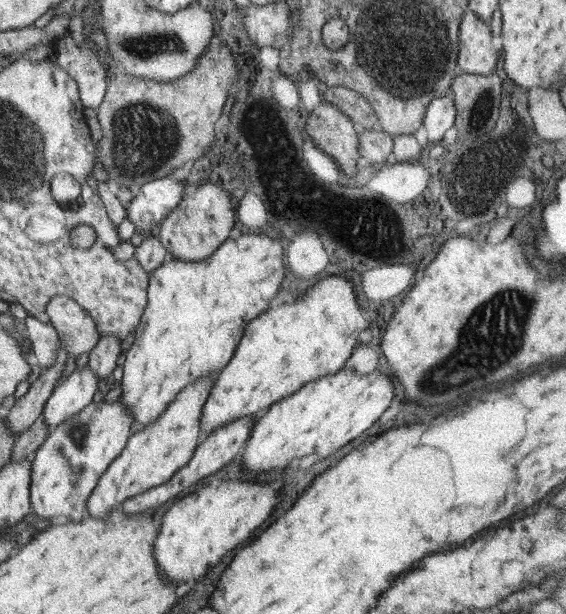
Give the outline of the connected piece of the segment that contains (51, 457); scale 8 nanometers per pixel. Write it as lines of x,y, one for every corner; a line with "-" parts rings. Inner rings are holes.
121,396
114,404
108,404
106,400
101,400
101,402
91,402
90,405
85,406
85,409
78,412
72,418
68,418
65,422
62,422
59,426
51,429
51,433
45,439
45,442
34,452
31,456
32,467
33,467
33,479
32,479
32,503
33,503
33,512
39,518
45,518
45,520
50,520
52,523
55,521
73,521
79,522
83,520
87,515
87,499
90,497
90,494
93,492
93,489
97,486
97,483
101,479
101,475
107,471
108,466
121,454
121,451
125,448
129,437
132,435
134,429
132,428
132,414
130,410
125,407
125,403
121,401

